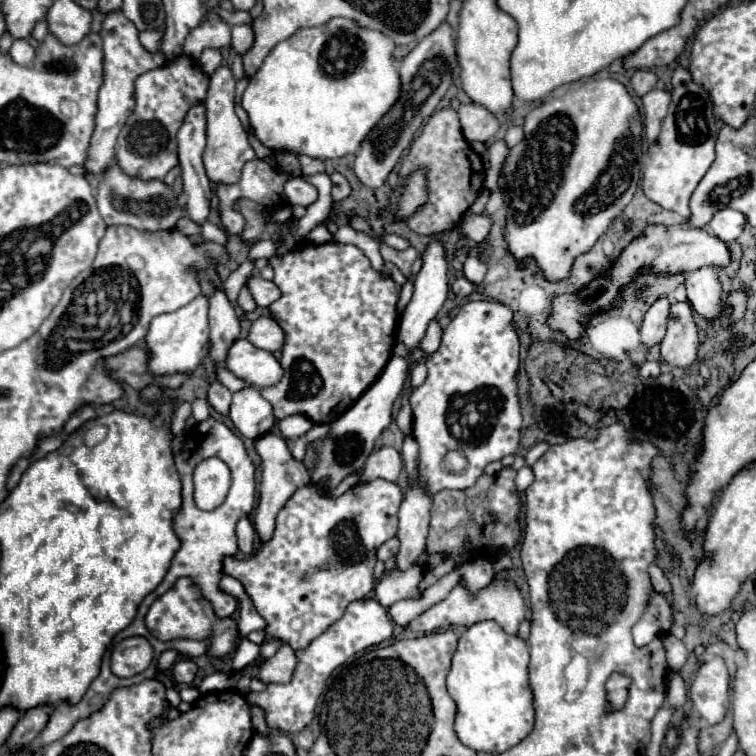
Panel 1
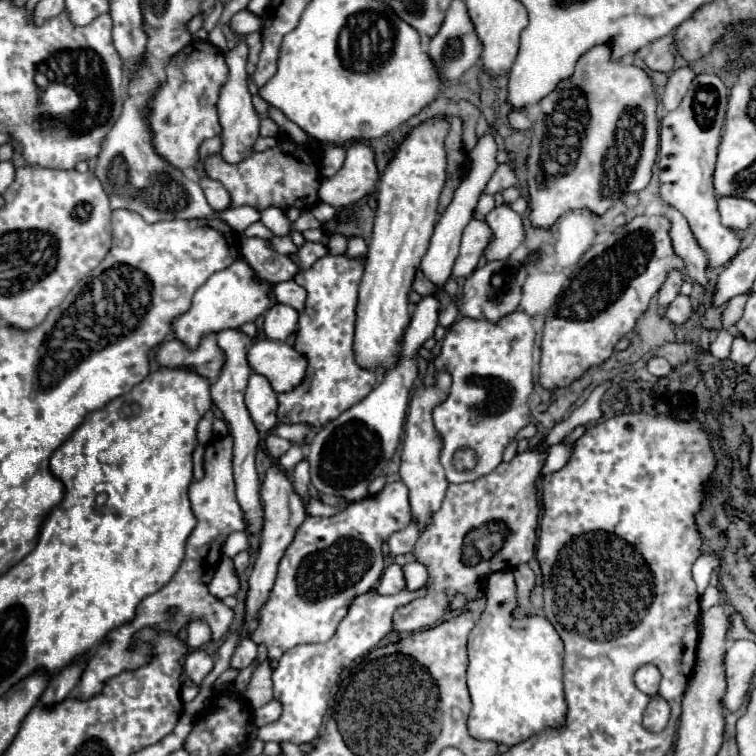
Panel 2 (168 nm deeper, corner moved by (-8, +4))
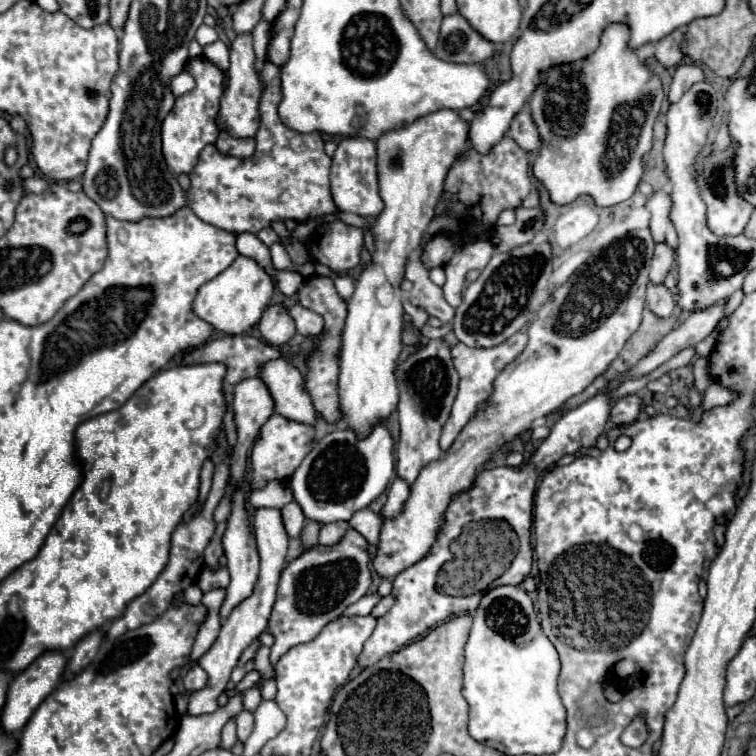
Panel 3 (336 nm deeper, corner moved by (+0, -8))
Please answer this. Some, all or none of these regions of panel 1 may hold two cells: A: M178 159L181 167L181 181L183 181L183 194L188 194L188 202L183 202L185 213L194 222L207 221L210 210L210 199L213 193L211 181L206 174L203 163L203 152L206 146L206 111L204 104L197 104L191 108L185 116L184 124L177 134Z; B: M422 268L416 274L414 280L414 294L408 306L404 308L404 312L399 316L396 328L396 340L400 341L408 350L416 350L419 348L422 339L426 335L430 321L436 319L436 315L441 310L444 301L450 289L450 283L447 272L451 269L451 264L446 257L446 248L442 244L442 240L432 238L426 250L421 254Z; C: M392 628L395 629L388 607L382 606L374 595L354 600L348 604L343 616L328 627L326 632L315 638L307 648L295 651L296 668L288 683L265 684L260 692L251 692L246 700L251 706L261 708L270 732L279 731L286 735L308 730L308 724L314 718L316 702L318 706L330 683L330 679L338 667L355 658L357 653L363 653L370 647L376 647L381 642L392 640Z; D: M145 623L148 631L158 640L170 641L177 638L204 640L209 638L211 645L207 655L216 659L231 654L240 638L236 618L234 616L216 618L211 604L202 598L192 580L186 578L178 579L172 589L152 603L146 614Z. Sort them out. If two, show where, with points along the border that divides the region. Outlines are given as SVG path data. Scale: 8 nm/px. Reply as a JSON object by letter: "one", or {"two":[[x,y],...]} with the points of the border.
{"A":"one","B":"one","C":"one","D":"one"}

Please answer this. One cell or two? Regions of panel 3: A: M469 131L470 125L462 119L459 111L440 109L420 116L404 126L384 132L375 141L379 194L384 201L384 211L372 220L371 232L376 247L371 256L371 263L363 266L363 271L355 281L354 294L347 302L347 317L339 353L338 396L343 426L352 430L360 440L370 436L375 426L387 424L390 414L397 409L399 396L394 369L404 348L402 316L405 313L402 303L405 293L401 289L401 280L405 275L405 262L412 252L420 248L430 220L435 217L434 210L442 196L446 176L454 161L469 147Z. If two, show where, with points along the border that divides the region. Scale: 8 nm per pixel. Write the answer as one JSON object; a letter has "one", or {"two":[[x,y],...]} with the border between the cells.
{"A":"one"}

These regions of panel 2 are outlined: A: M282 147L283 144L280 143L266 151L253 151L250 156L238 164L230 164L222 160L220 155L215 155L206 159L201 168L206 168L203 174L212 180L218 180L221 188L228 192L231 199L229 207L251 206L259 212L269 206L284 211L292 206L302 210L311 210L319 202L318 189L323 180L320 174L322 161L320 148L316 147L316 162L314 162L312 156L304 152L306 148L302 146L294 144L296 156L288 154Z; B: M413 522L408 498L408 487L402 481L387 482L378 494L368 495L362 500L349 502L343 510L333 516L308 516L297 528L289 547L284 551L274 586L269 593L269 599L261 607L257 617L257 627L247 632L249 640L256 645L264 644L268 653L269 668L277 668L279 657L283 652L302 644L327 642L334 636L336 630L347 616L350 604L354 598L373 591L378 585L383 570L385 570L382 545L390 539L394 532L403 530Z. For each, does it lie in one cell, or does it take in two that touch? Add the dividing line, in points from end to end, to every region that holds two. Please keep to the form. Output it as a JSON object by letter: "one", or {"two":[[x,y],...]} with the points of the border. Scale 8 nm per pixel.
{"A":"one","B":"one"}

